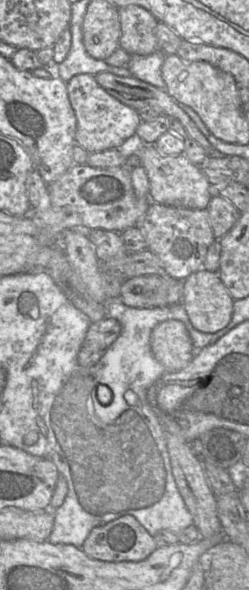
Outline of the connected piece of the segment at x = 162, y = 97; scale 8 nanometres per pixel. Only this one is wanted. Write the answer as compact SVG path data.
M101 72L98 73L95 76L95 79L97 81L97 83L103 88L105 89L111 96L113 96L114 98L116 98L117 100L119 100L121 103L137 110L143 110L143 109L151 109L151 110L160 110L161 113L164 116L167 116L169 118L173 118L173 119L177 119L178 121L180 121L180 123L183 125L183 127L185 128L188 136L190 139L193 139L195 141L197 141L207 152L207 155L210 157L225 157L225 156L229 156L229 155L224 155L222 153L220 153L219 151L217 151L209 142L208 140L205 138L205 136L201 133L201 131L197 128L197 126L195 125L195 123L189 118L189 116L183 111L183 109L181 108L180 104L178 104L168 93L167 91L163 91L149 83L146 83L144 81L141 81L135 77L120 77L118 75L115 75L113 73L110 72Z

